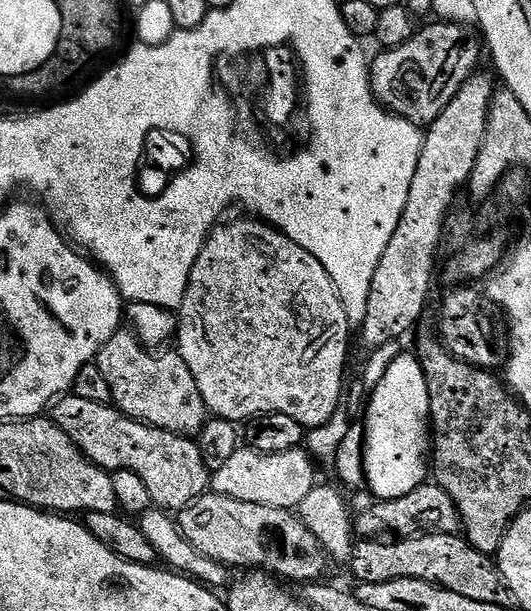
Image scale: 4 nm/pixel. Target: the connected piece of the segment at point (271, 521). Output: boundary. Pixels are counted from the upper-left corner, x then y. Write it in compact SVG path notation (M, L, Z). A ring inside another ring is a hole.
M210 491L180 510L175 520L195 551L226 567L249 565L245 567L256 567L286 582L317 583L331 566L331 558L324 545L311 535L296 512L287 509L259 507L259 503L243 503Z

